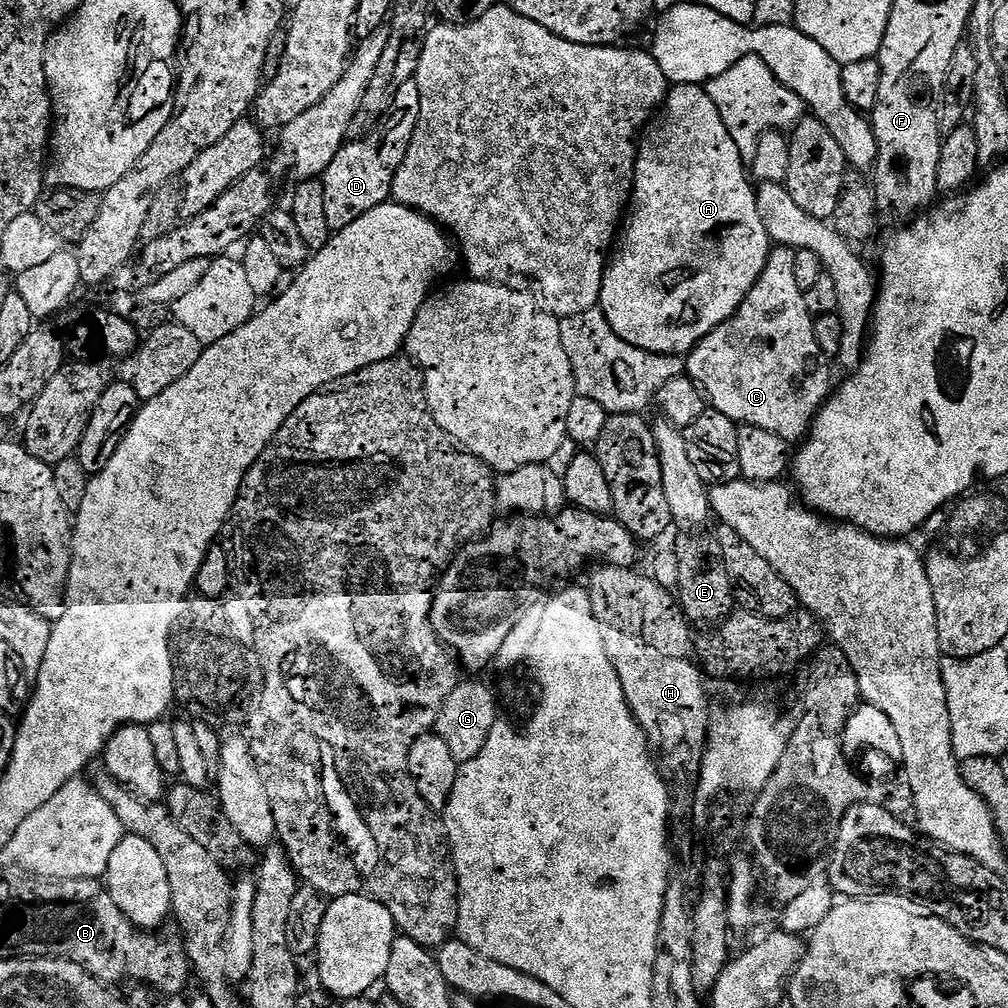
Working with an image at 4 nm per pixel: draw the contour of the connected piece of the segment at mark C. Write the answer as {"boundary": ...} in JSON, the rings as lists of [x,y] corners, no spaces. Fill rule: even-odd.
{"boundary":[[[779,246],[773,247],[768,253],[768,261],[762,270],[762,274],[758,278],[758,282],[754,282],[750,294],[746,294],[746,298],[742,302],[742,306],[738,306],[738,310],[729,320],[722,322],[710,334],[706,334],[706,338],[702,338],[696,344],[695,348],[687,353],[686,356],[686,375],[700,387],[701,392],[703,392],[706,397],[707,403],[711,405],[715,411],[726,414],[726,418],[730,418],[737,426],[741,424],[758,426],[764,430],[770,430],[772,434],[778,434],[778,438],[789,442],[800,442],[807,437],[808,429],[812,426],[812,421],[815,420],[818,413],[820,413],[820,408],[834,388],[834,383],[832,384],[832,368],[828,365],[831,364],[830,357],[823,352],[814,336],[814,326],[812,324],[814,317],[812,313],[808,311],[808,307],[804,301],[804,291],[798,286],[797,280],[794,279],[795,257],[796,252],[793,251],[793,249]]]}

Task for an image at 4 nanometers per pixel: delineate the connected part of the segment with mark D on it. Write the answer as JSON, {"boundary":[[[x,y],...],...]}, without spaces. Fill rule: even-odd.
{"boundary":[[[415,79],[407,80],[396,91],[396,97],[382,123],[373,127],[363,138],[356,138],[353,144],[352,141],[345,143],[338,154],[334,154],[334,162],[330,162],[322,177],[326,190],[326,219],[329,220],[333,233],[341,232],[346,226],[350,226],[350,222],[374,210],[374,206],[389,203],[396,171],[398,166],[402,166],[419,117],[418,86]]]}

